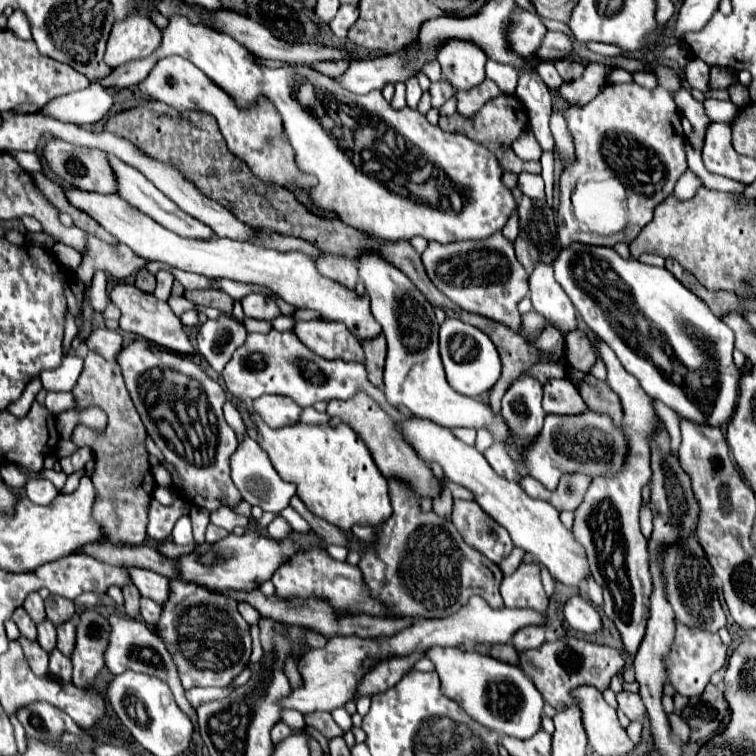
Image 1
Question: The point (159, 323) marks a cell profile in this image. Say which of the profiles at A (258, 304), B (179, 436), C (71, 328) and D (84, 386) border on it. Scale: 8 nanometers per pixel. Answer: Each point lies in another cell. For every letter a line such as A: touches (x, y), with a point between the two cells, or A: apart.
A: apart
B: touches (161, 345)
C: apart
D: apart

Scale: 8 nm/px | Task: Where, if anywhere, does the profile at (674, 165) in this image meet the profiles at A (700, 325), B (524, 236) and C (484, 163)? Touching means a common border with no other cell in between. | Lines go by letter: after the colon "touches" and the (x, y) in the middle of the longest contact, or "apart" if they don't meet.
A: touches (587, 244)
B: touches (557, 229)
C: apart

